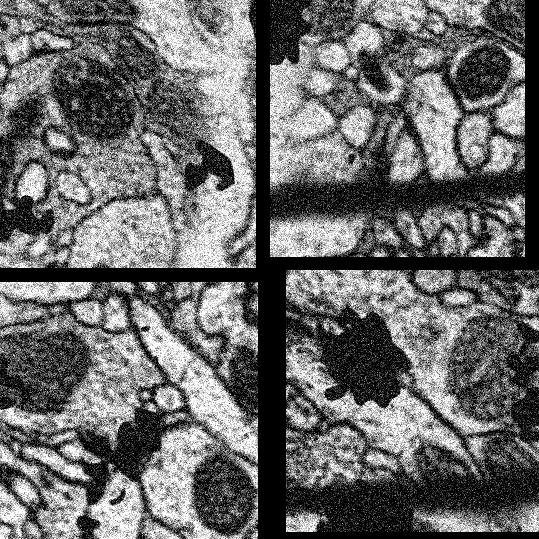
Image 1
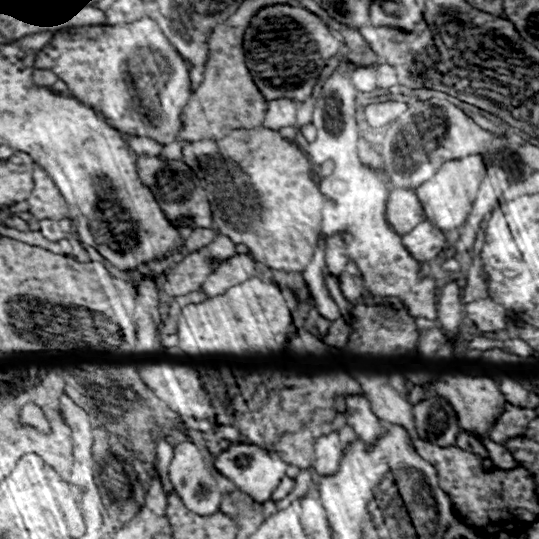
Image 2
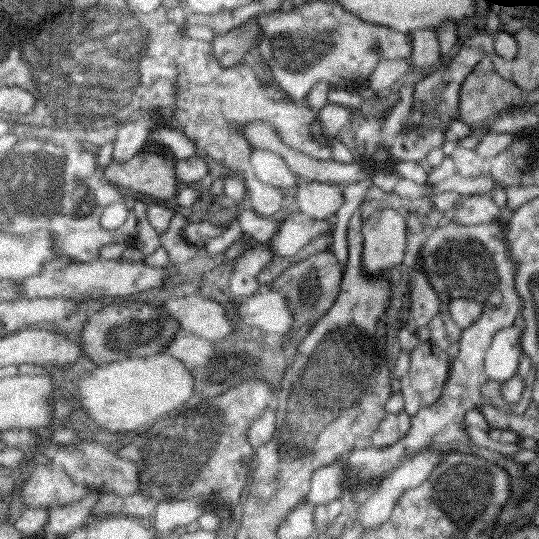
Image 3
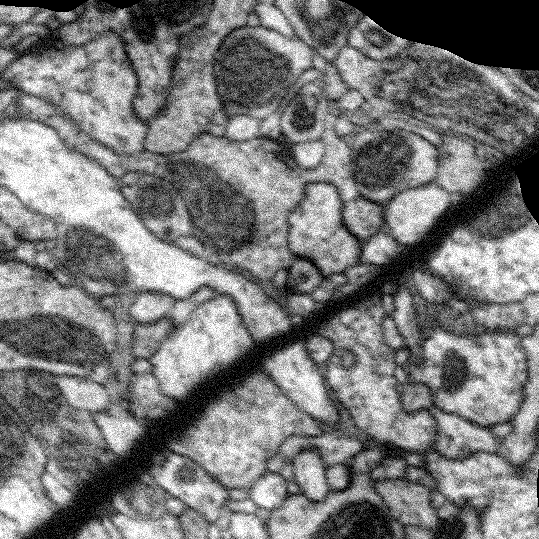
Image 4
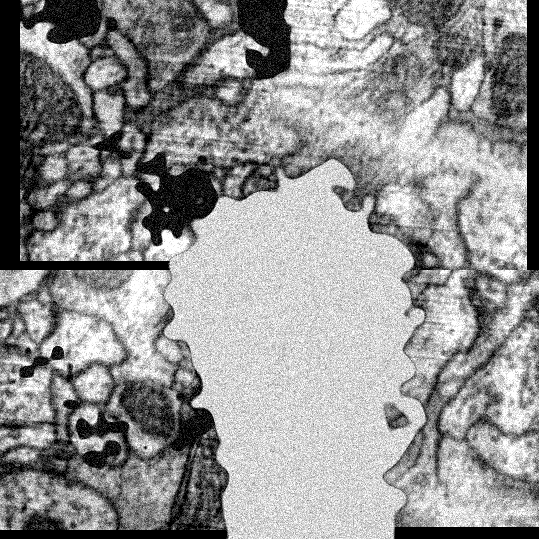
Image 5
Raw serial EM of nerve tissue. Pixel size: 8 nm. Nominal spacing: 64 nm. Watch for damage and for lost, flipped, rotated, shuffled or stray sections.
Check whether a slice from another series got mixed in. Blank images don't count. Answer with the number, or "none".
3

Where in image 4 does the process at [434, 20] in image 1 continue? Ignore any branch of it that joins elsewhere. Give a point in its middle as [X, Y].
[352, 100]

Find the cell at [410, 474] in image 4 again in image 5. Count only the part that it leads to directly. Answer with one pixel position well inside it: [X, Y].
[112, 168]

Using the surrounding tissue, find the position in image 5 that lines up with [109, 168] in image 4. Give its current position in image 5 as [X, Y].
[432, 400]

